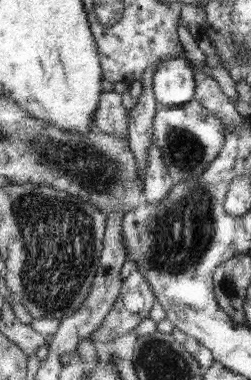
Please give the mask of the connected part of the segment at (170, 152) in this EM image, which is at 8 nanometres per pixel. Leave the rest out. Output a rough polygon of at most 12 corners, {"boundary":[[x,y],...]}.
{"boundary":[[201,102],[160,107],[153,135],[174,183],[221,154],[225,124]]}

